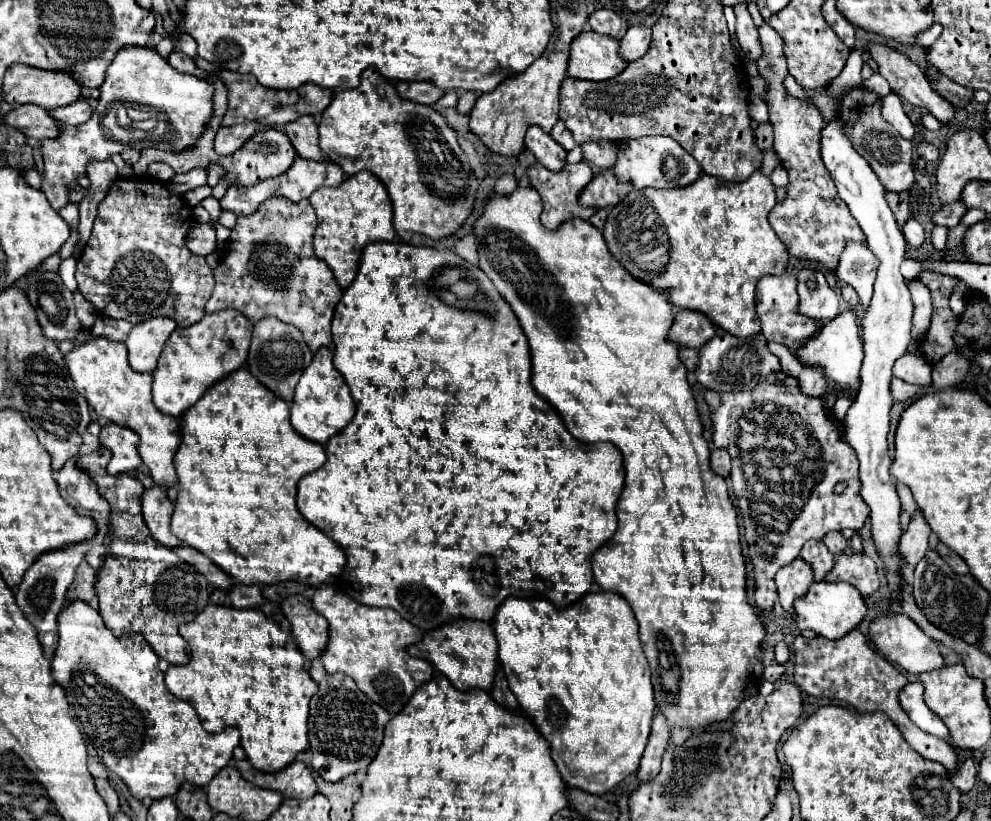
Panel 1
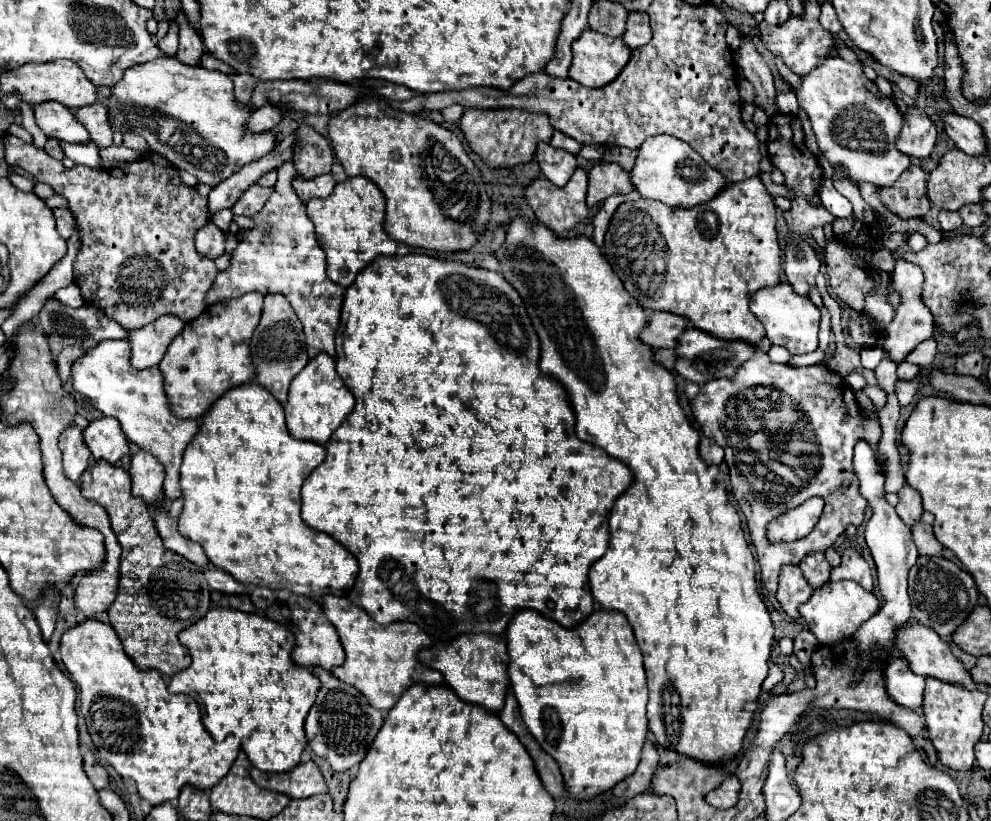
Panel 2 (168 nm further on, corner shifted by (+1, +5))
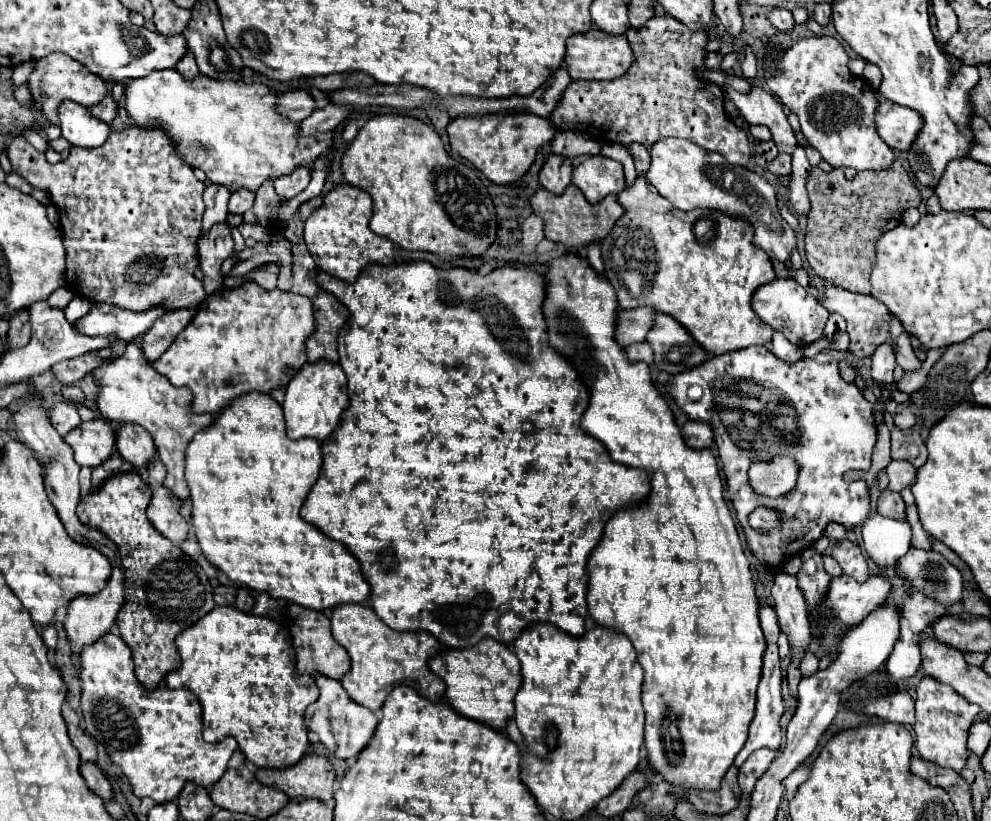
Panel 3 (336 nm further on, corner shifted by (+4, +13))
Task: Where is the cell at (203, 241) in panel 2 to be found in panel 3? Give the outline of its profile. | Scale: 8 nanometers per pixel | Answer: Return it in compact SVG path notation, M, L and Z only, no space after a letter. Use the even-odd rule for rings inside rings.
M227 224L213 226L199 242L199 268L203 272L203 286L207 294L223 288L221 264L233 254L233 236Z

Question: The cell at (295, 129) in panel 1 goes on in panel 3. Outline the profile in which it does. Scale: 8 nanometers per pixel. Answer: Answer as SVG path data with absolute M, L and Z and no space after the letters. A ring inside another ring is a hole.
M297 168L293 174L281 176L281 178L275 180L275 192L279 194L281 200L291 200L291 198L295 198L297 194L301 194L307 188L309 180L311 180L309 170Z

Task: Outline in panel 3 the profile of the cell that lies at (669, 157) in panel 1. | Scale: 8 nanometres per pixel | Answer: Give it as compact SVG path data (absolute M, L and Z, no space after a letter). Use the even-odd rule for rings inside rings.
M665 138L651 146L651 168L647 180L679 210L709 208L721 210L731 218L745 218L753 226L753 244L767 252L769 258L785 262L795 248L795 232L781 218L775 188L757 172L729 164L721 154L709 152L689 140Z

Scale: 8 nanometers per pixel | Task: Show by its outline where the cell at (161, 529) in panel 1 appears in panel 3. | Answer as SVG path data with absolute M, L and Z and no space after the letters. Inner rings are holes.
M121 424L115 432L115 446L117 452L133 464L133 468L141 468L147 466L149 458L153 458L155 452L155 442L153 438L149 438L147 430L141 430L141 426L133 426L133 424Z

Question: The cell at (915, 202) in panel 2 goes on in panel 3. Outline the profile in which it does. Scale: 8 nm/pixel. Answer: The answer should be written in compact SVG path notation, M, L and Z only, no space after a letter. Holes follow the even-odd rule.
M899 160L885 170L857 172L853 180L847 180L843 170L823 172L813 166L805 182L811 202L805 228L805 256L809 266L819 278L835 286L857 294L871 294L869 272L875 260L875 244L881 234L901 224L907 208L921 204L919 190Z

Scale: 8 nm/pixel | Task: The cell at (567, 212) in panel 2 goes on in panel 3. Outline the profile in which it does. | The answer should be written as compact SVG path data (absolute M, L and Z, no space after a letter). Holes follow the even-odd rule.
M569 186L567 192L563 192L561 196L549 194L547 190L541 188L531 198L531 208L545 222L545 238L563 244L571 252L577 252L577 248L589 246L593 242L599 244L603 238L607 238L607 234L611 232L611 226L617 222L617 218L621 218L625 214L625 208L619 204L617 196L607 196L605 206L593 206L585 200L581 190L575 186Z

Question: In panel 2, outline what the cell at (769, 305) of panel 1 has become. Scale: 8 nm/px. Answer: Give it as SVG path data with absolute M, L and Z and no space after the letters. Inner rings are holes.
M778 284L774 288L762 288L750 298L750 310L764 324L766 338L772 344L784 346L790 354L808 354L818 348L818 328L820 310L810 298L802 298L788 284Z

